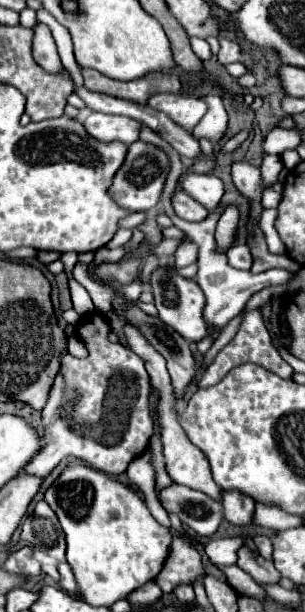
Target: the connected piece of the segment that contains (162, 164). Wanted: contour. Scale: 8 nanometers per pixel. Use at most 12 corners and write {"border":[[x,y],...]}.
{"border":[[146,141],[130,145],[110,195],[130,211],[160,201],[170,159]]}

